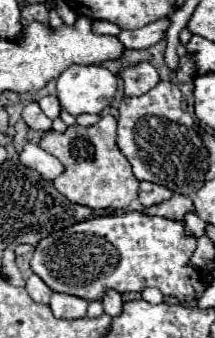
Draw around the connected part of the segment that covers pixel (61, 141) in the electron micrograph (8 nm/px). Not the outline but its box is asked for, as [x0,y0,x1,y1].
[40,115,140,211]

